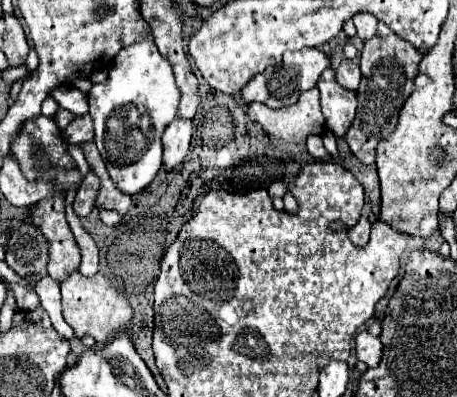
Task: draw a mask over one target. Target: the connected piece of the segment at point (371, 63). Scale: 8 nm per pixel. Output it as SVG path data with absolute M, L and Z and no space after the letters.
M379 23L379 31L375 37L365 41L361 53L361 87L357 91L357 115L353 125L349 127L345 139L351 147L351 153L365 165L375 163L375 147L381 139L387 139L399 119L399 111L407 97L413 93L413 79L417 77L417 67L421 61L421 53L413 49L407 41L399 41L399 37L387 27Z

